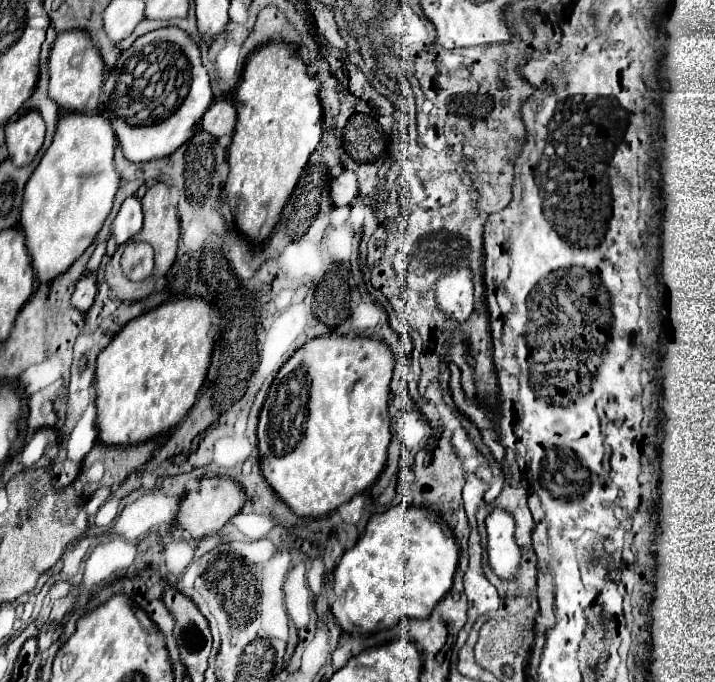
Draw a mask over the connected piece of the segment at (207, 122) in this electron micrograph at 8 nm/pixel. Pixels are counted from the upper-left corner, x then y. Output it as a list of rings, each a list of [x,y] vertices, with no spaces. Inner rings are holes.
[[[228,99],[214,101],[202,117],[202,129],[212,137],[222,137],[234,133],[236,127],[236,107]]]

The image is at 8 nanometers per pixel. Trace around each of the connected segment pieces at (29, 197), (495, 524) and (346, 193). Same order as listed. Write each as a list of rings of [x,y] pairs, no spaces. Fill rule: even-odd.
[[[68,113],[58,121],[52,145],[28,179],[20,213],[32,267],[42,283],[62,275],[102,229],[120,183],[114,165],[116,143],[112,123],[98,113]]]
[[[492,511],[486,517],[488,565],[504,581],[514,581],[520,569],[520,547],[514,539],[514,519],[506,511]]]
[[[342,171],[340,177],[336,177],[332,181],[332,189],[330,189],[330,197],[334,201],[334,205],[348,205],[354,197],[358,195],[358,175],[354,171]]]

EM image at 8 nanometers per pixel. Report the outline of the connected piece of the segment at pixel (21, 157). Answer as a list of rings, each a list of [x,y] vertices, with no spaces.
[[[36,111],[6,125],[6,145],[14,165],[28,165],[36,157],[44,143],[44,131],[44,119]]]

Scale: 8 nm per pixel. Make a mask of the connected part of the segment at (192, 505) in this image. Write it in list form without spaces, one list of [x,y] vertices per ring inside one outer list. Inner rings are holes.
[[[204,477],[200,481],[200,489],[196,493],[186,493],[180,505],[180,513],[176,515],[176,525],[184,531],[190,533],[190,537],[200,539],[206,535],[212,535],[216,531],[220,531],[230,517],[238,515],[242,511],[246,503],[246,495],[244,489],[240,487],[238,481],[230,479],[230,477]]]

